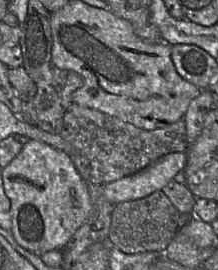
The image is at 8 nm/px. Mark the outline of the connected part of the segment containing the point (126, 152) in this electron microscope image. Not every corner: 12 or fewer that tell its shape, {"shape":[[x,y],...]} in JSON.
{"shape":[[76,103],[59,135],[101,186],[187,153],[184,118],[145,130]]}

